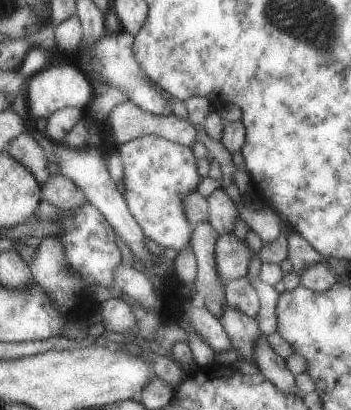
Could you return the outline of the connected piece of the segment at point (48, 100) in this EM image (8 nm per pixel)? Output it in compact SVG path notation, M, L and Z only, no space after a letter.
M77 62L50 65L48 69L38 71L27 79L26 93L28 109L34 119L47 120L52 113L70 106L84 110L92 101L96 101L96 91L91 85L91 80L79 68Z

